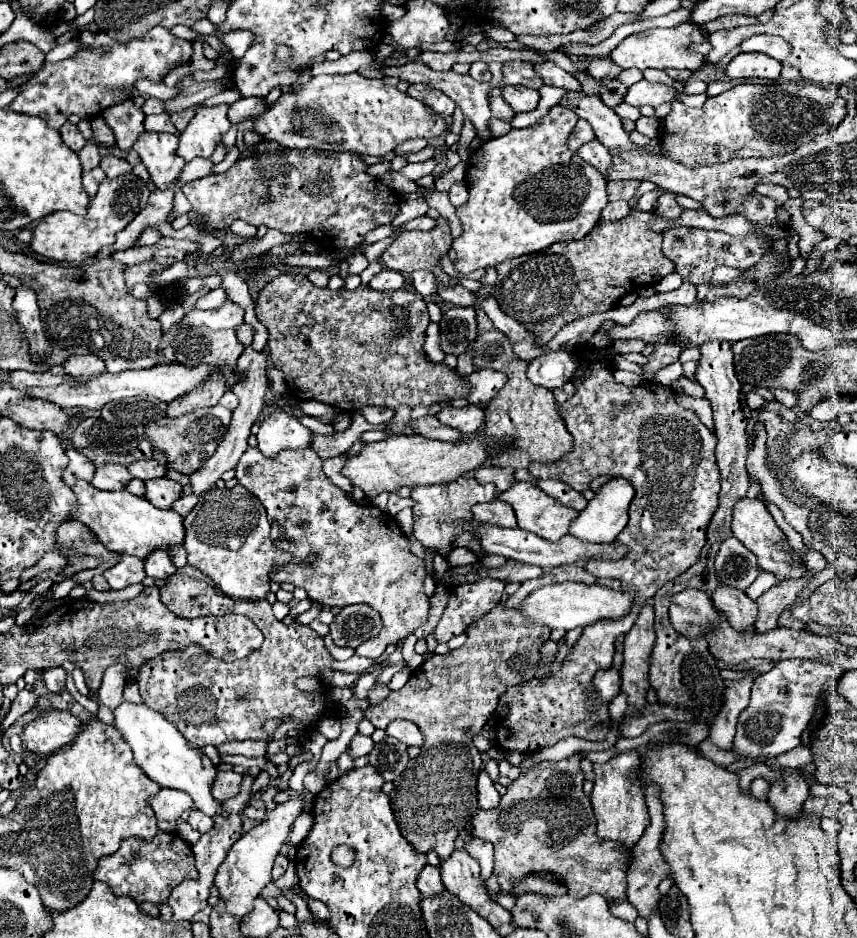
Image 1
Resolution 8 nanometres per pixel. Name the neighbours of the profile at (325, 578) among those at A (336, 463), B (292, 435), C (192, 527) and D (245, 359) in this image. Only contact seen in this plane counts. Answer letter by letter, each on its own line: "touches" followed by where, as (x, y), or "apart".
A: touches (332, 481)
B: touches (279, 451)
C: touches (269, 524)
D: touches (240, 457)

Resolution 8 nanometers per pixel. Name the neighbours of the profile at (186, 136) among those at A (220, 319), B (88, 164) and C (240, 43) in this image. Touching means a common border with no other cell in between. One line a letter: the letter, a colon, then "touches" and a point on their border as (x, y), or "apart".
A: apart
B: apart
C: apart

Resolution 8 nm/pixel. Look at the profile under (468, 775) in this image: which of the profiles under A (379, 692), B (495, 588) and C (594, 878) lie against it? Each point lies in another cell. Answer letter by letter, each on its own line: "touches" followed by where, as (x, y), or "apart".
A: touches (381, 701)
B: touches (479, 617)
C: touches (472, 818)

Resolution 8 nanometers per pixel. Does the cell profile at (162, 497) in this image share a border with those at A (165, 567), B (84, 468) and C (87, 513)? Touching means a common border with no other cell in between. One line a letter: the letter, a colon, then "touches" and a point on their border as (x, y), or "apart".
A: apart
B: apart
C: touches (155, 505)

